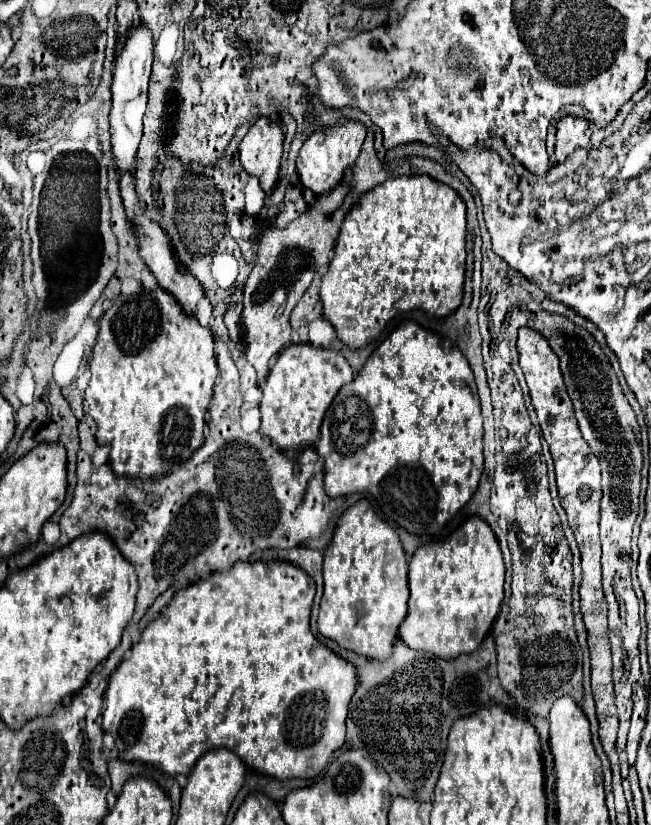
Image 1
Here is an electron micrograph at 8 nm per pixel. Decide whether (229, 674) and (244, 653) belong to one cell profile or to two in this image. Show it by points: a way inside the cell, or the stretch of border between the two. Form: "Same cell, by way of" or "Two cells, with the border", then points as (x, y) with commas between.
Same cell, by way of (239, 664)

